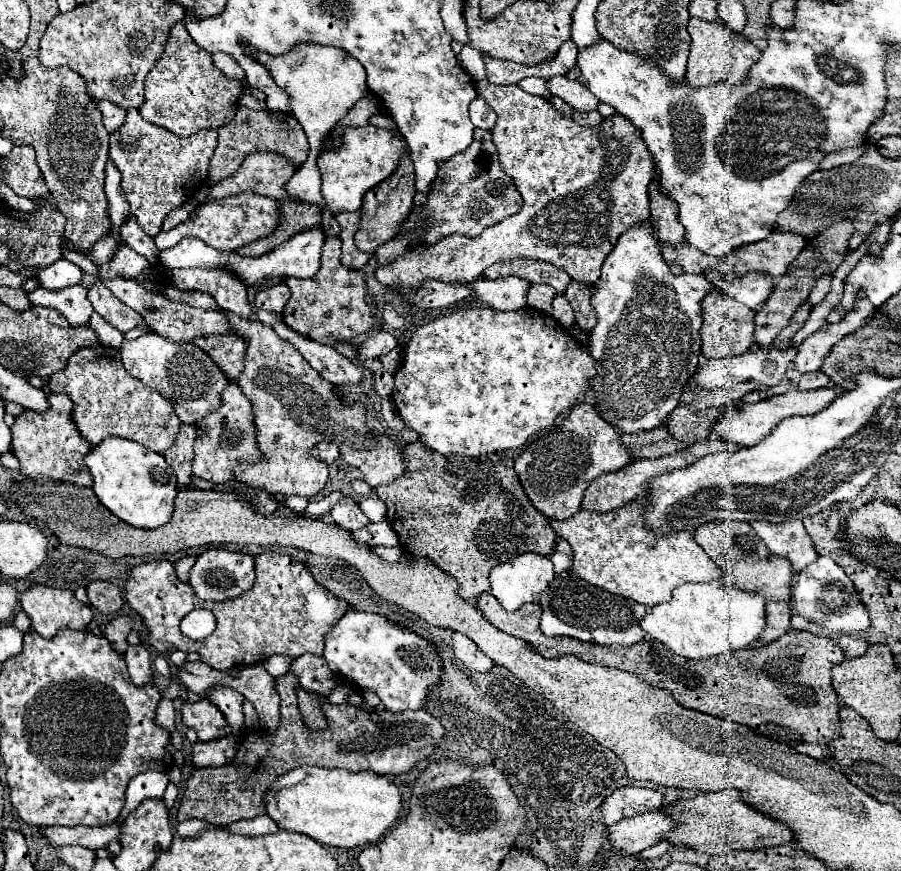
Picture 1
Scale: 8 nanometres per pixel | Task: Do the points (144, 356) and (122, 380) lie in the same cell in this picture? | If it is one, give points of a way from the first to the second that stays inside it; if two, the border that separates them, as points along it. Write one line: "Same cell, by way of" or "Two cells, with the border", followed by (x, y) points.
Two cells, with the border (119, 349), (124, 367), (127, 368), (128, 373), (142, 381), (146, 387), (157, 391), (160, 395), (167, 397), (173, 402), (174, 409), (183, 424)

